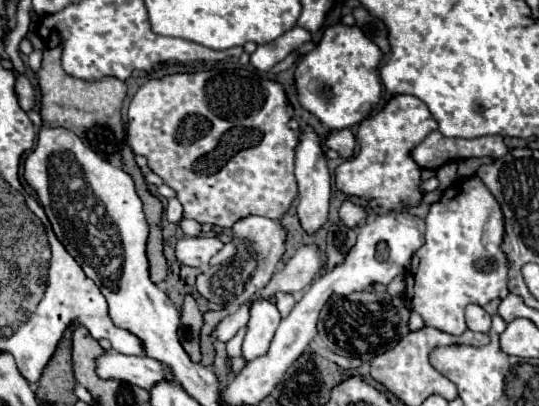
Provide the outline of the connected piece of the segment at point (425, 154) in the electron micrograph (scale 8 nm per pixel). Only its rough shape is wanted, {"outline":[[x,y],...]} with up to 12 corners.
{"outline":[[433,131],[411,155],[423,169],[469,157],[499,159],[501,135],[449,139]]}

